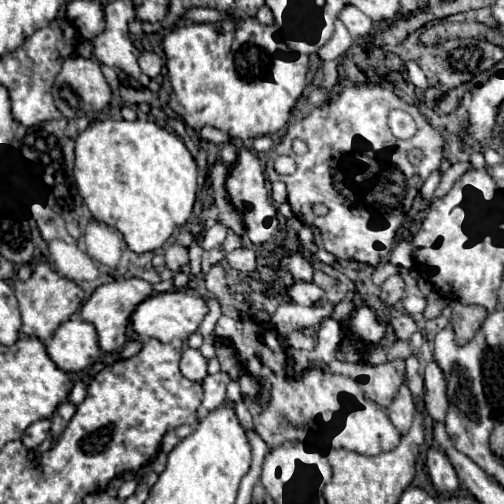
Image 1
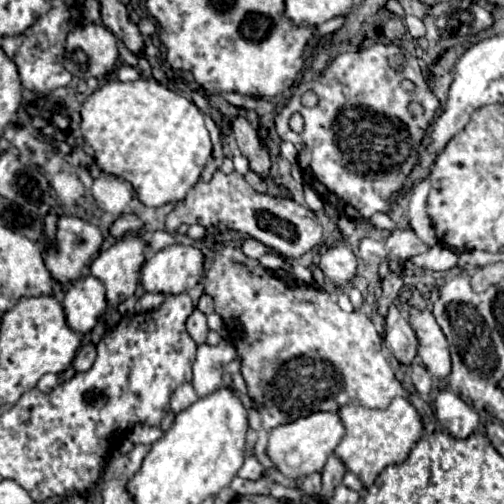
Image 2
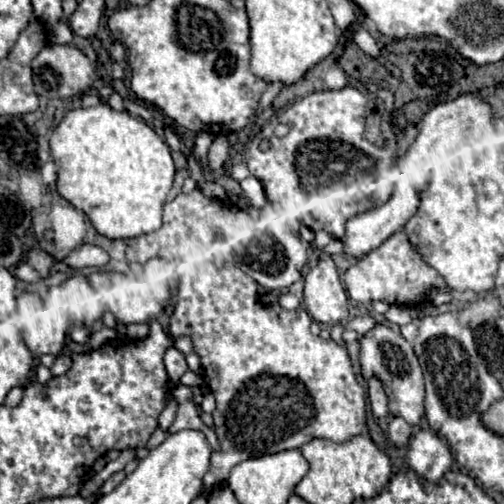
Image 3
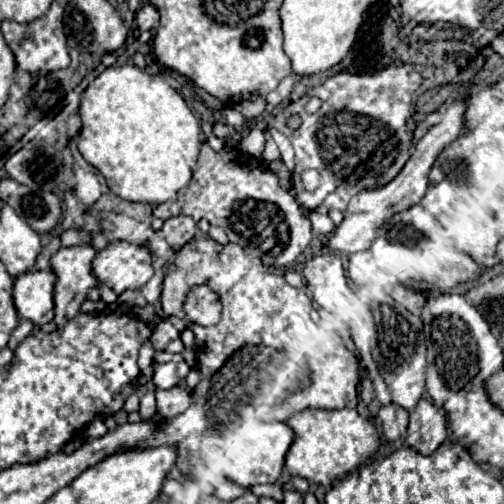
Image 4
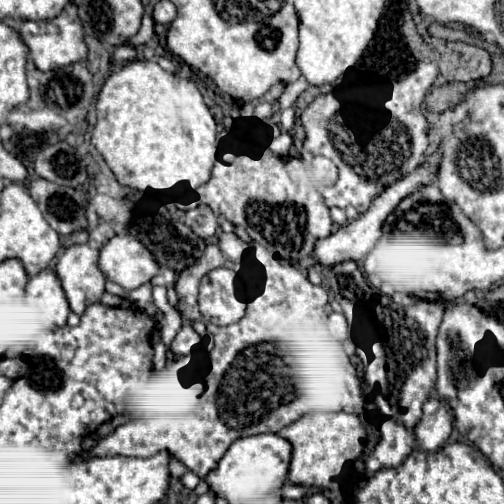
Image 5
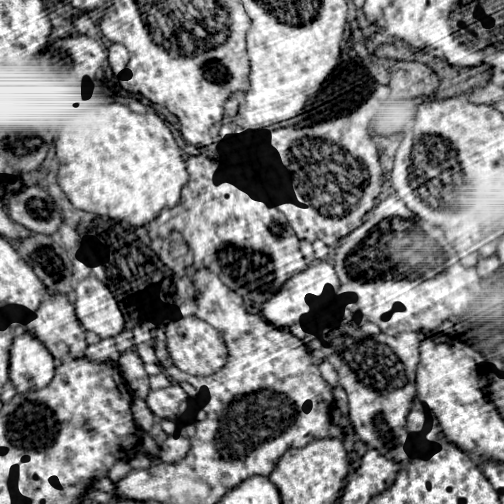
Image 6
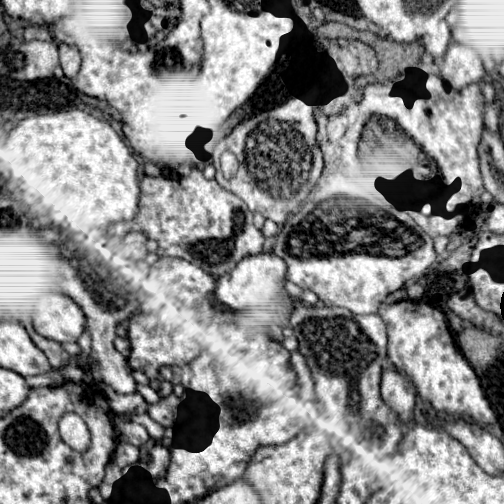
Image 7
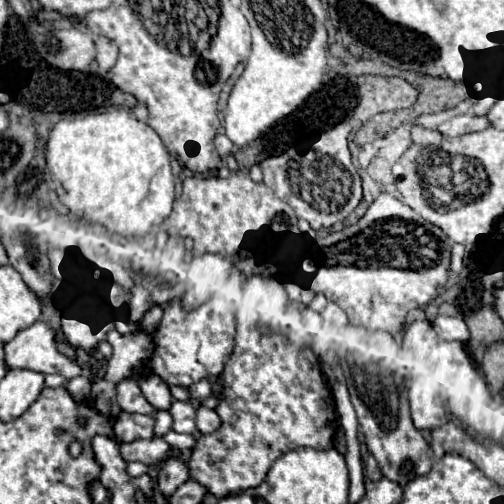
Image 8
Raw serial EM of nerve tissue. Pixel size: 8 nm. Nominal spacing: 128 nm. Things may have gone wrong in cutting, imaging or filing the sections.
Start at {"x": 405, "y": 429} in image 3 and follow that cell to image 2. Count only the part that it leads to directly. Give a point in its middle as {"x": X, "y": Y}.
{"x": 421, "y": 380}

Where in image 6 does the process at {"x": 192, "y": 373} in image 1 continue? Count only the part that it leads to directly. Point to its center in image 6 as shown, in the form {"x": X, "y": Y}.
{"x": 163, "y": 402}

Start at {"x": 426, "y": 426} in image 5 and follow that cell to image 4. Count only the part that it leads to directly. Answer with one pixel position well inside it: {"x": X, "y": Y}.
{"x": 426, "y": 429}

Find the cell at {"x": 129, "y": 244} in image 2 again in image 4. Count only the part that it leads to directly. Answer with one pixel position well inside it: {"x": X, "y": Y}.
{"x": 73, "y": 266}

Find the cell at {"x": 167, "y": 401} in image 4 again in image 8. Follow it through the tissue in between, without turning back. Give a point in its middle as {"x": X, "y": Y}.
{"x": 173, "y": 474}

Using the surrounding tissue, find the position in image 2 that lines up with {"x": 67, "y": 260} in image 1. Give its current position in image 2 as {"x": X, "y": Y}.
{"x": 80, "y": 208}

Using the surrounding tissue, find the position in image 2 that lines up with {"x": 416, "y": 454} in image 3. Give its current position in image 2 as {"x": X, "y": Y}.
{"x": 442, "y": 414}

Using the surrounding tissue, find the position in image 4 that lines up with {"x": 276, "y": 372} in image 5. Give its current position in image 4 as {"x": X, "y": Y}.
{"x": 261, "y": 379}

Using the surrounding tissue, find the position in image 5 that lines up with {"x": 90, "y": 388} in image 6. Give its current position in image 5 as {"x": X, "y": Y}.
{"x": 104, "y": 339}

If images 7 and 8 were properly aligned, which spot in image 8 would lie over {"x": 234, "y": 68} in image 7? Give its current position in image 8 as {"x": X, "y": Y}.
{"x": 272, "y": 90}

